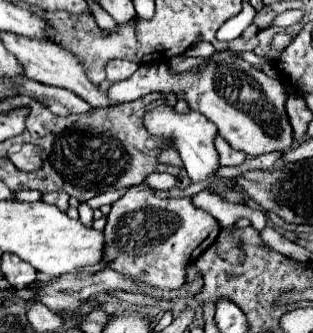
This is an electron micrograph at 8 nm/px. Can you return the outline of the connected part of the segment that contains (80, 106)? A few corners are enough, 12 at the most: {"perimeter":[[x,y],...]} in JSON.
{"perimeter":[[23,80],[21,94],[55,116],[87,114],[91,106],[69,90]]}

